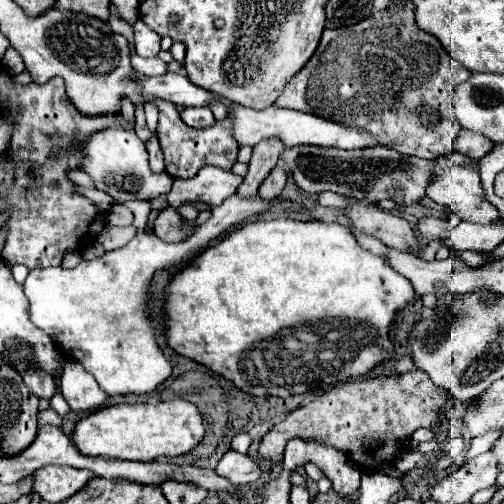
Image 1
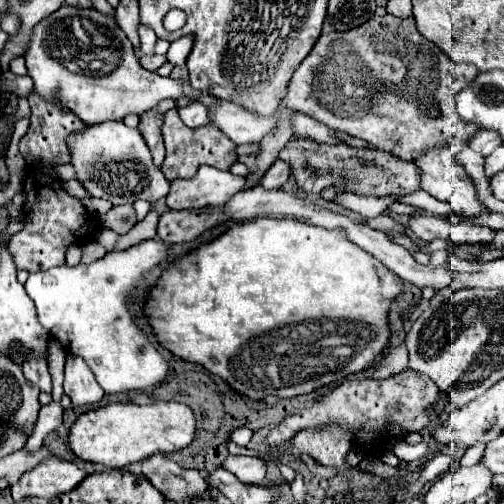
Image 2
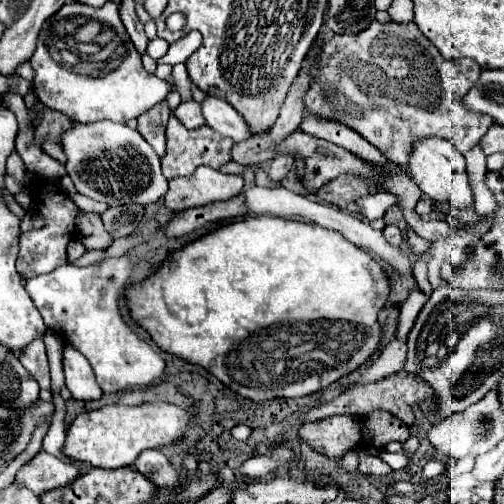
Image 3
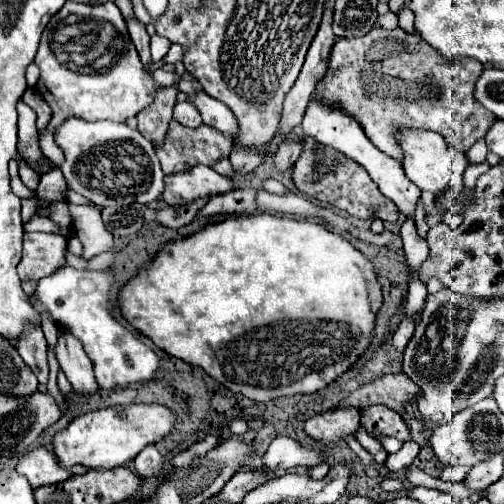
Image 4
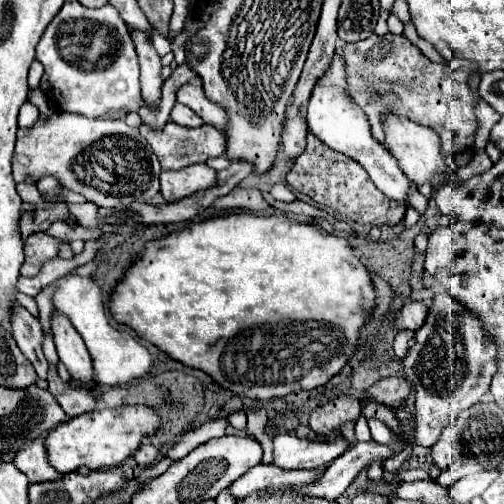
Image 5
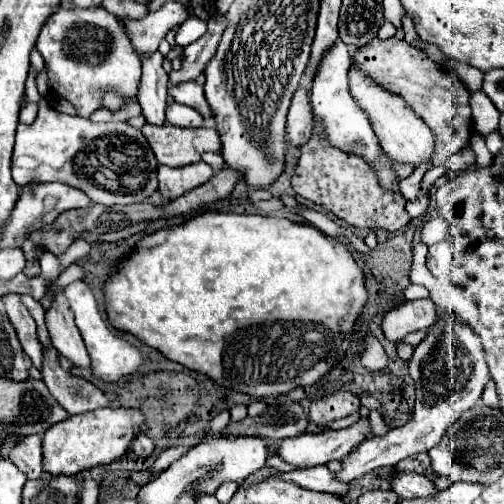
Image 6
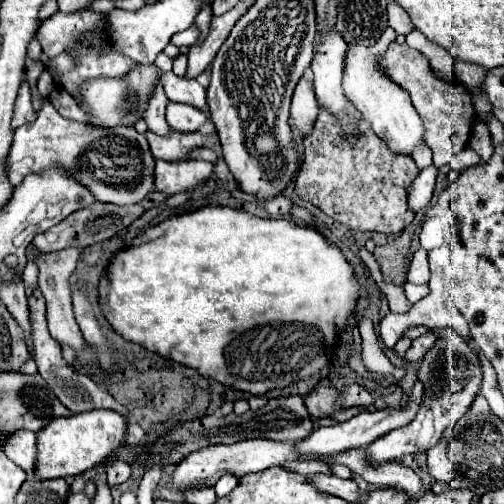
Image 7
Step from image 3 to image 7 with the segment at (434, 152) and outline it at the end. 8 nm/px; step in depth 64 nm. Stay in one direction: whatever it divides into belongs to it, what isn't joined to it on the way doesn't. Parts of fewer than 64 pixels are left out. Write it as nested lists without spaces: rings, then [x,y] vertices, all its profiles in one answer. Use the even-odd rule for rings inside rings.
[[[388,28],[384,36],[372,46],[349,45],[344,58],[344,94],[346,98],[362,112],[362,116],[372,124],[372,130],[398,154],[412,154],[414,148],[424,142],[424,132],[422,132],[422,120],[418,112],[414,110],[408,92],[390,80],[382,68],[380,68],[380,58],[388,50],[388,46],[396,40],[396,32]]]

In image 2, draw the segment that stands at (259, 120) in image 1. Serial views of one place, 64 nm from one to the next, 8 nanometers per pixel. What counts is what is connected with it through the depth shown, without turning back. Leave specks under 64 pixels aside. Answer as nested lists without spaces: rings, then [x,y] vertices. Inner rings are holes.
[[[218,100],[214,106],[208,106],[208,118],[210,124],[222,130],[234,144],[256,144],[276,126],[280,112],[262,118],[232,102]],[[294,114],[294,138],[296,136],[304,136],[304,138],[312,138],[312,140],[316,140],[316,142],[332,142],[332,144],[338,144],[340,140],[336,140],[334,136],[332,136],[332,130],[328,128],[328,126],[324,126],[324,124],[320,124],[318,120],[314,122],[314,120],[310,120],[308,116],[304,116],[304,114]]]

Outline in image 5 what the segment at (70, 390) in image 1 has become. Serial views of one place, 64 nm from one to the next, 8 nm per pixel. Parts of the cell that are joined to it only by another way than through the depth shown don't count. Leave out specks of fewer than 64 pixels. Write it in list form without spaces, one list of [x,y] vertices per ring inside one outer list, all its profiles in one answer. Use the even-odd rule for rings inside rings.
[[[58,310],[52,312],[52,336],[58,356],[66,364],[72,380],[80,384],[92,382],[92,362],[84,340],[72,326],[70,318]]]

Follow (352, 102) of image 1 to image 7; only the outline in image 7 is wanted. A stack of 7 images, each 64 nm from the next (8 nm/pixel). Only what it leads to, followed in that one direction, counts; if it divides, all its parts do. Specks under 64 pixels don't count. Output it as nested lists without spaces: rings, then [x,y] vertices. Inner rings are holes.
[[[398,42],[390,44],[390,48],[386,50],[386,54],[382,58],[382,68],[396,84],[400,84],[402,88],[408,90],[412,104],[424,124],[424,140],[434,152],[434,164],[436,166],[450,164],[450,160],[456,154],[460,154],[464,148],[468,148],[470,132],[476,122],[472,98],[464,98],[462,86],[458,88],[442,78],[436,78],[430,68],[428,58],[424,54],[420,54],[418,50],[412,50],[406,44],[398,44]]]

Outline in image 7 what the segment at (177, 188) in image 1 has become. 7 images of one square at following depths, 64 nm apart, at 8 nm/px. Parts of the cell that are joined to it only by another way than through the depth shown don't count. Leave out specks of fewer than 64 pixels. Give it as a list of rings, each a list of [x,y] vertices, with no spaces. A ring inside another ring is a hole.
[[[156,160],[154,188],[162,194],[174,196],[182,190],[196,186],[198,182],[208,180],[210,174],[212,174],[210,162],[202,162],[202,160],[178,160],[178,162]]]

